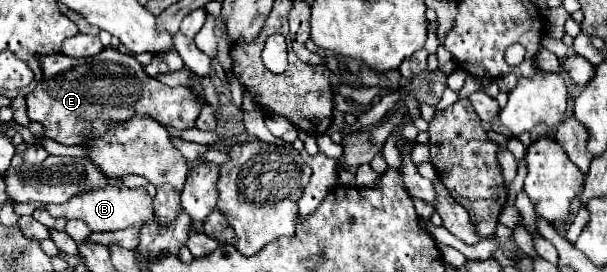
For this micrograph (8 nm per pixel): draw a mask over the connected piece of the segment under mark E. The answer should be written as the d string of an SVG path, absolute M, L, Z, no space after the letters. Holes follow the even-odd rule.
M103 51L95 57L73 59L65 55L41 57L43 79L37 83L33 93L27 95L27 113L31 121L37 121L45 129L45 137L61 145L77 145L85 141L81 131L93 129L95 135L103 135L109 125L123 123L137 113L153 117L161 125L175 129L191 129L201 103L187 87L167 87L161 81L149 77L143 67L133 69L133 57L109 51L105 59ZM97 121L97 127L93 127Z

